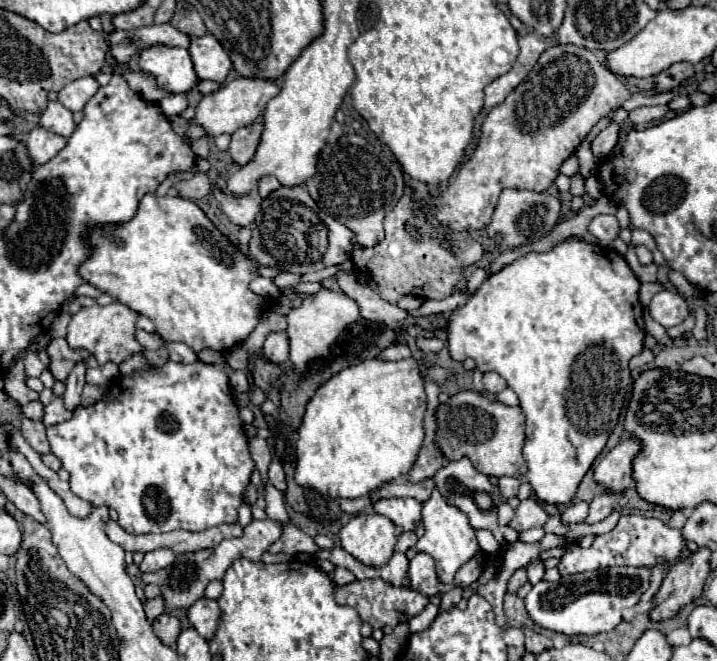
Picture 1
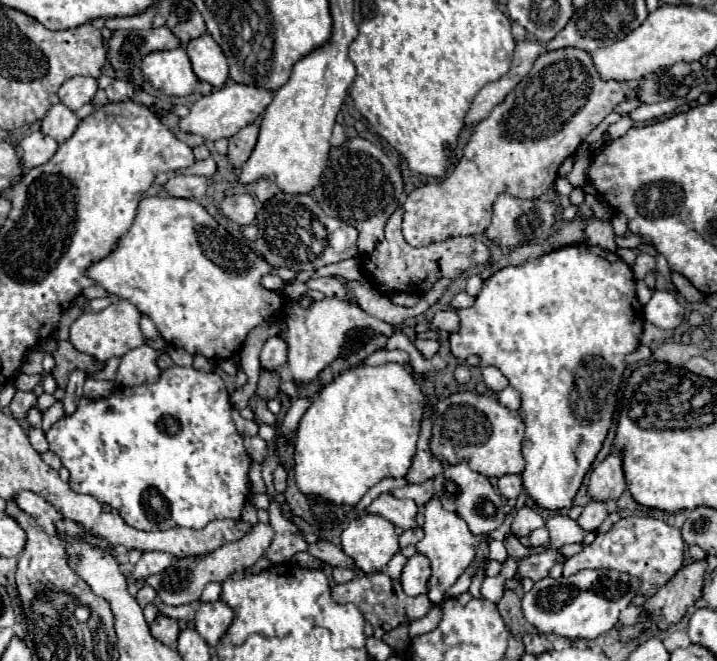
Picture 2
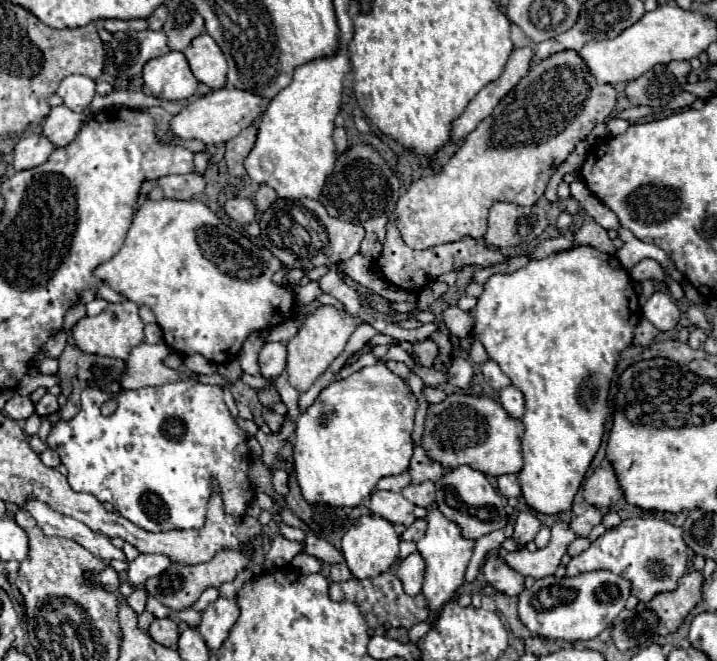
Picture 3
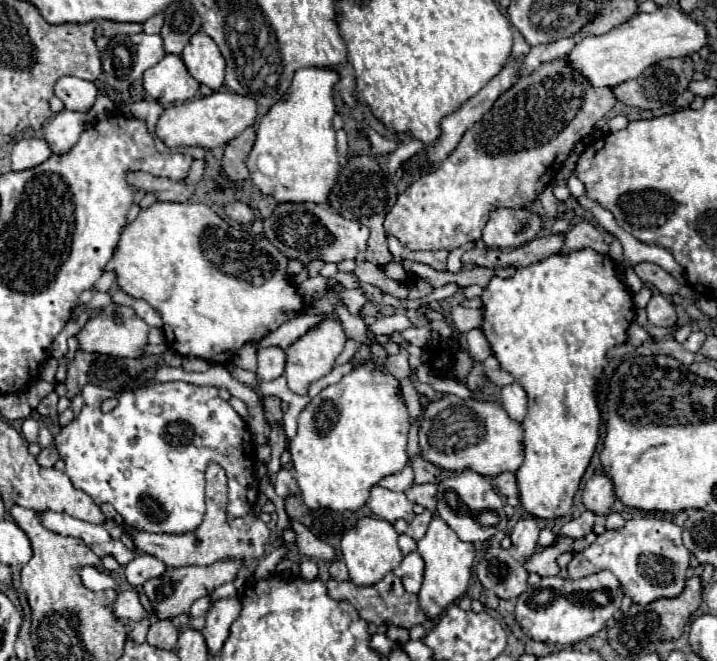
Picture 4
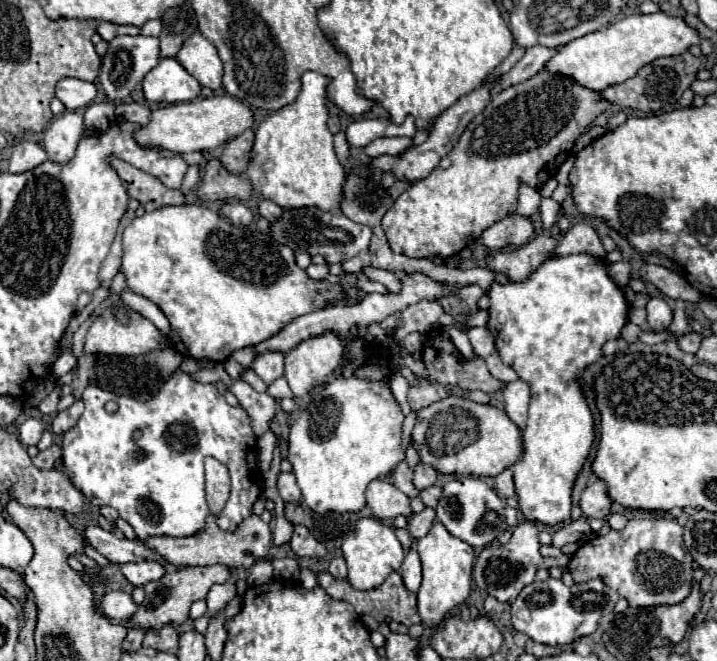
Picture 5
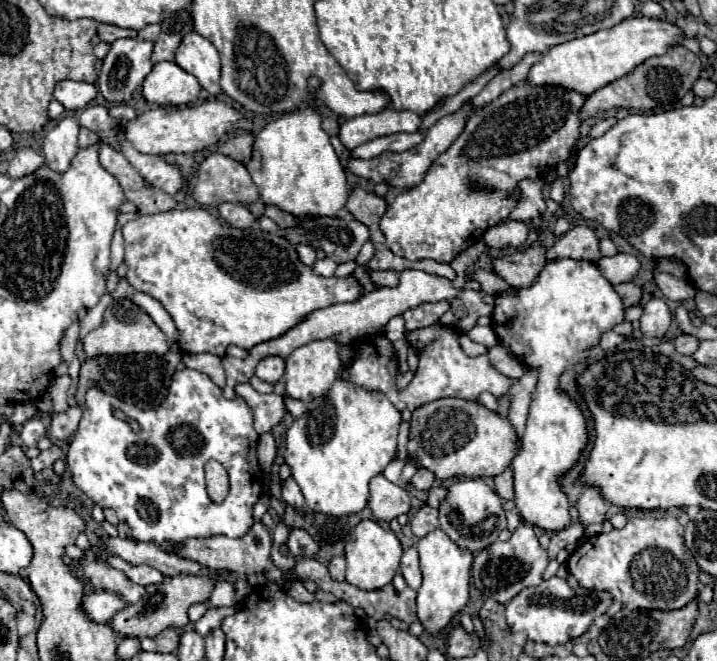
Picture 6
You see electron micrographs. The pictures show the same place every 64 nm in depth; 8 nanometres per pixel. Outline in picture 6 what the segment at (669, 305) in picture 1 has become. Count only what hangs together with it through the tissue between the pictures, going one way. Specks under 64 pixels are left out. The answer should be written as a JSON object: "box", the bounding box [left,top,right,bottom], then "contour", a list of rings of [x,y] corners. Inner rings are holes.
{"box":[640,298,672,338],"contour":[[[652,298],[640,316],[640,330],[644,336],[658,336],[662,338],[668,332],[672,322],[672,314],[662,298]]]}

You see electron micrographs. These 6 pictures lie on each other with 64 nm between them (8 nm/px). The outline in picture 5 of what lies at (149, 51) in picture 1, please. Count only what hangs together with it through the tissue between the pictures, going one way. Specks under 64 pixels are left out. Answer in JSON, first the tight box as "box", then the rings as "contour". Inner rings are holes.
{"box":[144,58,200,104],"contour":[[[164,58],[144,76],[144,96],[150,104],[190,102],[200,96],[200,84],[176,58]]]}

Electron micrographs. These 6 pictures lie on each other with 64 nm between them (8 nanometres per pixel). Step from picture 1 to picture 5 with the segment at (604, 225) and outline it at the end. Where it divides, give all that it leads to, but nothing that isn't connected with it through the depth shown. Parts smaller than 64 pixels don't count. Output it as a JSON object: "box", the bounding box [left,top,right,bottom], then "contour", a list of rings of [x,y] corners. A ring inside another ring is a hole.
{"box":[552,222,606,260],"contour":[[[584,222],[572,226],[562,236],[558,246],[552,250],[552,256],[568,256],[568,254],[592,254],[602,260],[606,258],[606,250],[604,250],[598,234],[594,232],[592,226],[588,226]]]}

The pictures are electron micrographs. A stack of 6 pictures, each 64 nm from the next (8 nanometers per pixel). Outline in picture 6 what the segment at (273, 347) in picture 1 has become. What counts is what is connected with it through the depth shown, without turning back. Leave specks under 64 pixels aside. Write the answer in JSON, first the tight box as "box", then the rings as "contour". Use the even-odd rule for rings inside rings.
{"box":[256,356,284,384],"contour":[[[268,356],[260,360],[260,364],[256,366],[256,376],[270,384],[278,382],[284,376],[284,360],[278,356]]]}

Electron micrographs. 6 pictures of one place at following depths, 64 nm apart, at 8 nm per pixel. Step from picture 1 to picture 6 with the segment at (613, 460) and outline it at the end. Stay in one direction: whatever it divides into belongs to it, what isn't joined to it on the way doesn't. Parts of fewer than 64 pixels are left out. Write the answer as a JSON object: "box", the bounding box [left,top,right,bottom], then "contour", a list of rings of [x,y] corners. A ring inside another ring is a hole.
{"box":[576,486,608,526],"contour":[[[588,486],[582,492],[580,500],[576,502],[576,508],[578,508],[580,524],[588,526],[588,524],[594,524],[594,522],[604,522],[604,516],[606,516],[606,510],[608,510],[608,502],[600,496],[598,488]]]}

